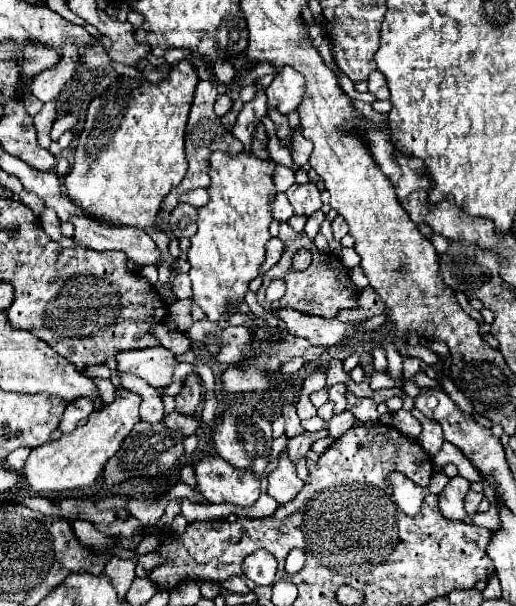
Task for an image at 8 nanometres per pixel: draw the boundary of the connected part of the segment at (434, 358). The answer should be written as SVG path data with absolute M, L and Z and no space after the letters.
M418 344L418 346L406 346L406 356L412 356L412 358L418 358L418 360L422 360L422 362L426 362L427 365L433 365L439 361L438 355L430 350L430 348L426 348L426 346L422 346L422 344Z

